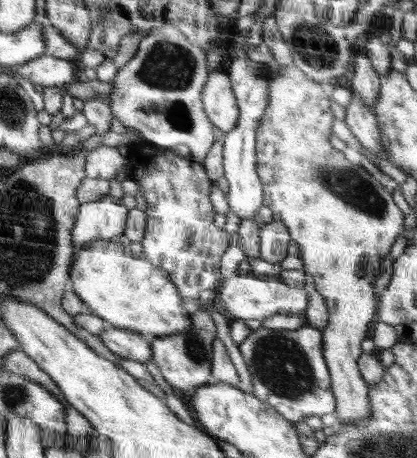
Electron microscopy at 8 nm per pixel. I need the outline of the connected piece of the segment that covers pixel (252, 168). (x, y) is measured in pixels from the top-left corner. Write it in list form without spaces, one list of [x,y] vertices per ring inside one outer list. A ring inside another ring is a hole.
[[[244,56],[233,58],[227,71],[234,97],[237,99],[239,116],[235,125],[227,134],[223,143],[223,170],[229,183],[227,193],[229,209],[240,219],[256,220],[257,211],[263,206],[263,185],[258,177],[255,154],[256,128],[268,107],[270,90],[264,75],[265,67],[252,62]]]

